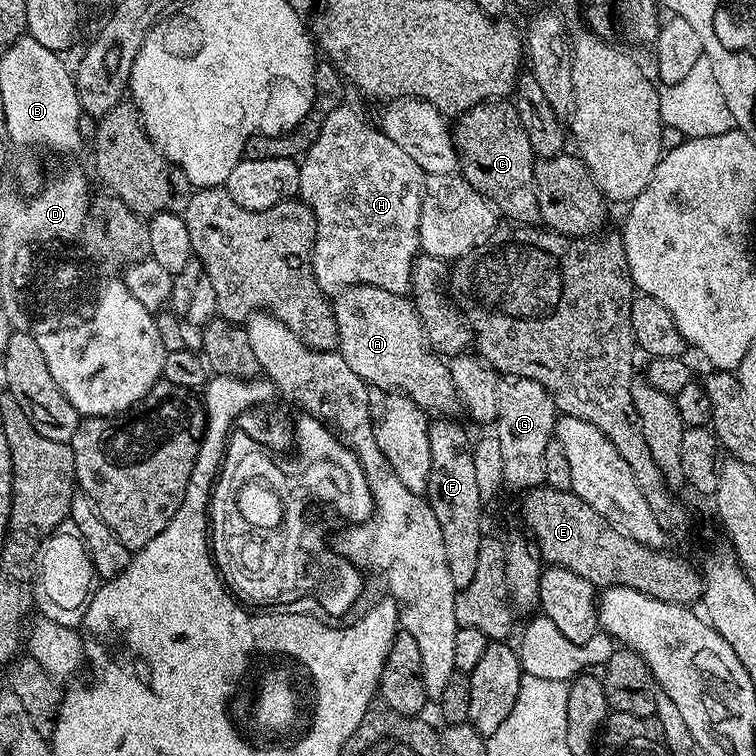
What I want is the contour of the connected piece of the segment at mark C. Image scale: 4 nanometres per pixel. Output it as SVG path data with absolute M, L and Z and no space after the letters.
M511 99L483 100L478 106L460 113L454 120L452 144L456 148L459 175L470 186L474 186L474 190L482 193L501 217L509 216L512 219L509 221L520 226L532 226L540 220L536 193L538 157L532 153L530 138L526 138L526 126L522 126L522 118L518 118L518 110Z

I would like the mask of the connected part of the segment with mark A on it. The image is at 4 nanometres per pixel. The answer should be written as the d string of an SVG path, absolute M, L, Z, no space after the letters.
M355 284L335 293L332 309L338 322L340 357L365 384L381 392L398 392L402 396L409 396L426 414L452 414L458 408L456 387L450 378L448 365L428 347L420 315L416 312L415 303L407 295L399 296L378 286Z

